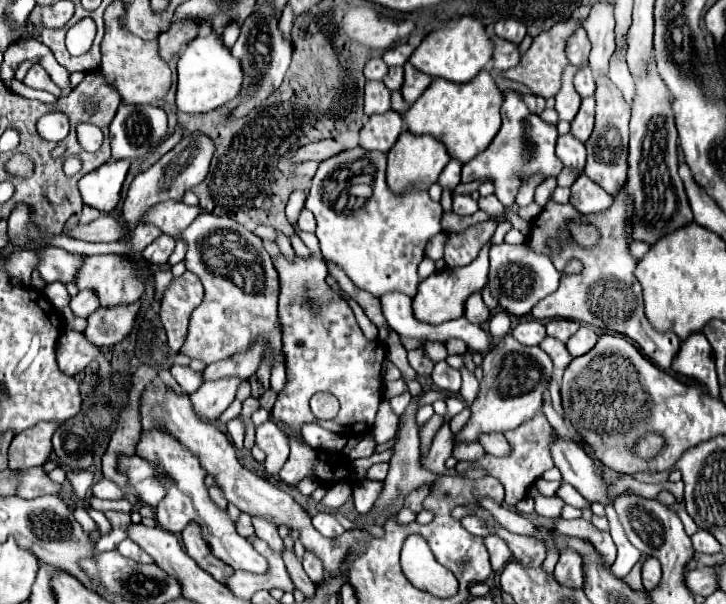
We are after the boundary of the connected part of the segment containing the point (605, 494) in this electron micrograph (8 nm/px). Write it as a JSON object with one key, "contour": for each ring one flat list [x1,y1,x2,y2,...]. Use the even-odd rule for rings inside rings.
{"contour":[[555,435,555,441,551,445,551,455,553,455,555,467,563,475,563,481,571,483,587,501,613,505,615,495,609,493,609,487,597,475,597,469,591,457,587,457,583,449,579,449,573,441,567,441]]}

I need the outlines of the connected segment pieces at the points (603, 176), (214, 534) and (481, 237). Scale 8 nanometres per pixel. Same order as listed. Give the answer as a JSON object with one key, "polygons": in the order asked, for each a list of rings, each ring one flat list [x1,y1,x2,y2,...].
{"polygons":[[[597,81,597,115,595,115,595,129,591,137,585,141,587,147,587,165,585,175,589,175,597,185,601,185,609,195,617,195,627,179,627,143,629,143,629,119,631,119,631,105,623,99,623,93,609,81]],[[153,427,151,431,141,433,139,443,135,445,135,455,139,455,141,459,155,465,155,473,159,479,163,479,165,489,167,489,165,497,155,507,155,519,157,519,159,527,163,527,171,533,181,533,189,523,195,523,195,525,199,525,201,537,207,541,211,553,219,561,231,565,233,569,241,569,241,571,251,571,251,573,265,573,267,571,265,557,259,555,253,549,253,545,235,531,235,523,231,521,227,509,221,509,209,497,207,487,205,487,207,471,203,471,199,457,195,453,191,453,181,441,177,441,165,429]],[[485,221,485,223,471,225,461,233,447,233,445,255,443,255,445,265,453,269,475,261,479,249,493,237,495,227,497,227,495,221]]]}

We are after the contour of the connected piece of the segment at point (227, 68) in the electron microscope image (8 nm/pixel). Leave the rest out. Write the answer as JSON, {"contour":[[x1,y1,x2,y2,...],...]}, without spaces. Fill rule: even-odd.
{"contour":[[215,33,207,37,195,37,177,61,179,87,177,87,177,107,183,113,207,113,213,111,233,97,239,95,243,87,243,67,237,57,219,41]]}

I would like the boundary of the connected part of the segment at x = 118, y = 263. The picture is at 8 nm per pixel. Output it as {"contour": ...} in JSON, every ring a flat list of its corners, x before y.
{"contour":[[93,255,93,257,85,259,83,269,75,277,75,285,79,285,79,289,93,289,99,295,101,307,127,305,127,303,135,303,143,295,149,277,153,277,157,271,165,271,165,269,171,269,171,265,169,263,153,265,153,263,145,261,143,257]]}

